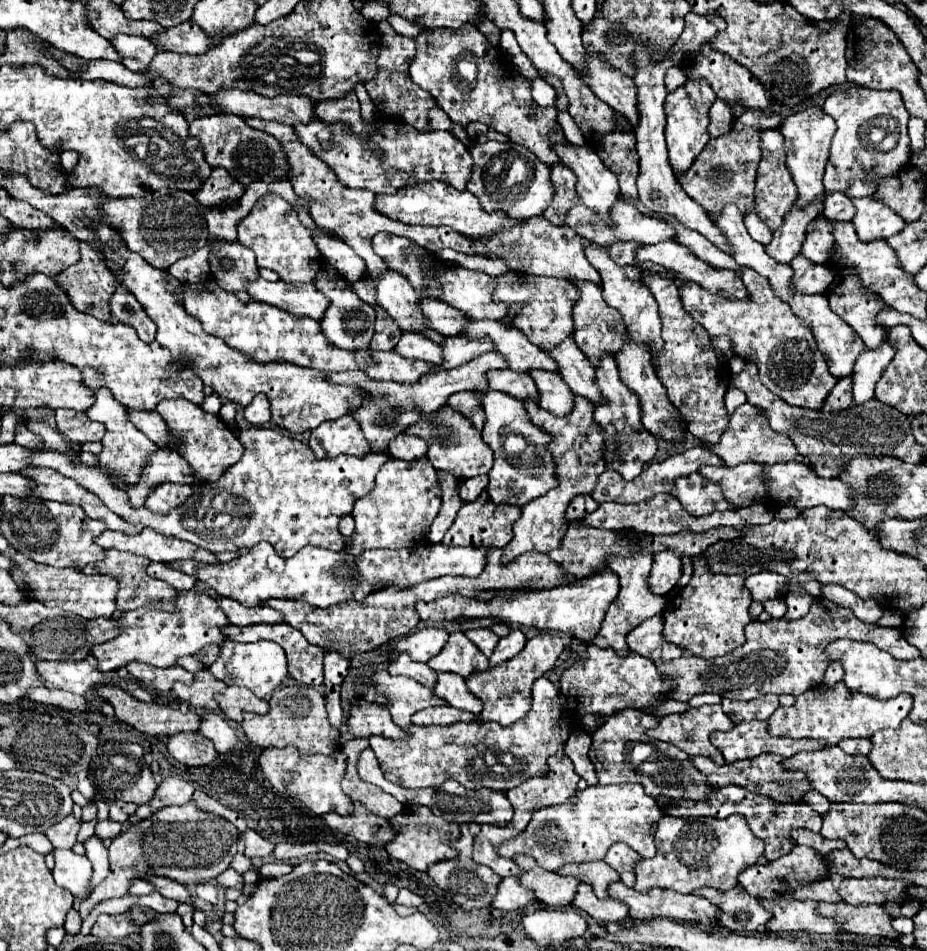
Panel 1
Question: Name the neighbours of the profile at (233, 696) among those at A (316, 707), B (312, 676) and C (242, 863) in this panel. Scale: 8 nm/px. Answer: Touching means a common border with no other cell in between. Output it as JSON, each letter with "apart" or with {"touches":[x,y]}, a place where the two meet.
{"A":{"touches":[254,713]},"B":"apart","C":"apart"}

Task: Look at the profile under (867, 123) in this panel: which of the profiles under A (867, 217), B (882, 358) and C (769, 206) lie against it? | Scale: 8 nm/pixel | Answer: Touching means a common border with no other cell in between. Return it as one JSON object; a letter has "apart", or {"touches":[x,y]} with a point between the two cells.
{"A":{"touches":[860,196]},"B":"apart","C":"apart"}

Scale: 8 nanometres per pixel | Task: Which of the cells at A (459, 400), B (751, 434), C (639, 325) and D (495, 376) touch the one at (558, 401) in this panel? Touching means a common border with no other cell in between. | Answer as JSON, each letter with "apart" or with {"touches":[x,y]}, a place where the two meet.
{"A":"apart","B":"apart","C":"apart","D":{"touches":[535,384]}}

